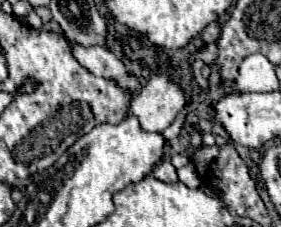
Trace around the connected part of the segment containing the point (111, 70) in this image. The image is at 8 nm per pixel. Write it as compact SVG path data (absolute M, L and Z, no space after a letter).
M70 42L70 44L72 44L74 58L86 70L90 70L94 76L112 78L122 88L126 88L130 94L134 94L140 88L138 80L134 76L130 76L126 66L112 52L108 52L104 46L78 46L76 42Z

